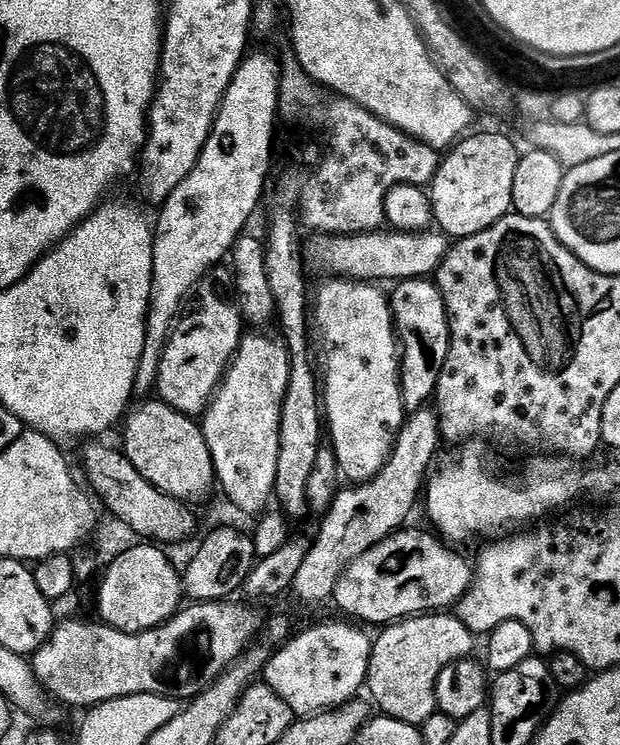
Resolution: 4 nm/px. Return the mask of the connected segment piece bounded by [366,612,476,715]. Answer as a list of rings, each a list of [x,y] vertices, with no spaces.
[[[448,612],[408,617],[387,625],[381,632],[383,633],[373,641],[366,688],[367,691],[370,690],[376,708],[383,715],[388,710],[388,672],[400,672],[400,660],[445,660],[447,664],[452,664],[471,657],[476,640],[459,617]]]

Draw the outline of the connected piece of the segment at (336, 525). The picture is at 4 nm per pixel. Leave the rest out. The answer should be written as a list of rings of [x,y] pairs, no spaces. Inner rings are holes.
[[[428,406],[415,409],[401,426],[390,458],[378,475],[372,480],[344,486],[348,488],[341,487],[337,491],[336,497],[323,513],[325,516],[320,524],[320,533],[312,548],[310,544],[305,551],[302,567],[292,583],[291,591],[296,592],[298,599],[308,604],[331,601],[338,578],[342,578],[350,562],[409,523],[408,515],[412,512],[412,506],[419,494],[421,497],[426,479],[437,463],[436,451],[440,448],[440,440],[440,417]]]

